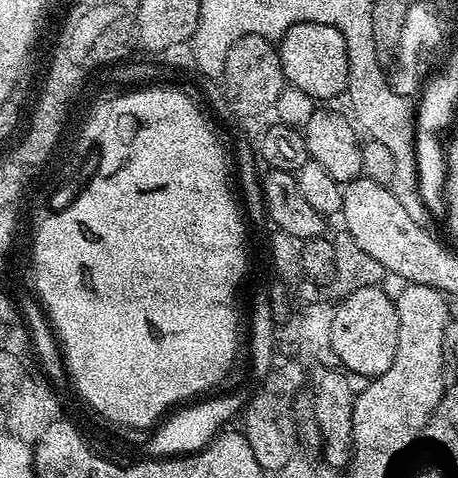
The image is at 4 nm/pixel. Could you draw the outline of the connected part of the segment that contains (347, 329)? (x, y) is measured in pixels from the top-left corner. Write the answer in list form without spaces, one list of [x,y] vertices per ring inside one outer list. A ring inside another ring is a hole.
[[[383,286],[358,289],[358,293],[350,293],[335,304],[336,312],[333,313],[332,324],[328,327],[328,339],[341,364],[336,363],[353,376],[375,377],[386,373],[386,369],[390,369],[394,362],[394,353],[398,353],[396,301],[384,290]]]

